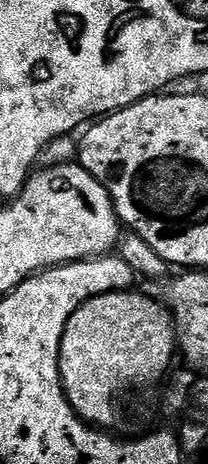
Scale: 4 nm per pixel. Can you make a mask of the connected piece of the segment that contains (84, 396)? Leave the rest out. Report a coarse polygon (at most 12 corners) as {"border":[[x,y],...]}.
{"border":[[144,292],[84,302],[63,331],[71,407],[114,431],[110,399],[154,379],[170,321]]}

